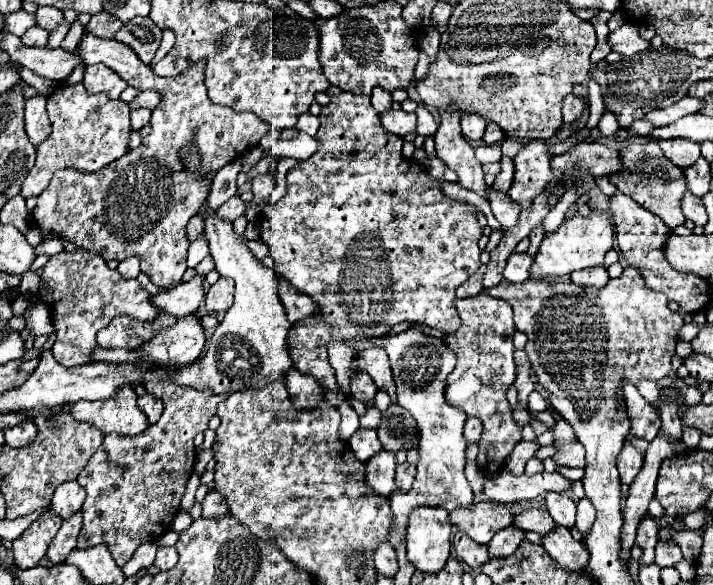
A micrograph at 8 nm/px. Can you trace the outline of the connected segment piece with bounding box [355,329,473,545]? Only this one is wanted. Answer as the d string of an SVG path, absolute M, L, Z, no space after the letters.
M407 329L403 333L391 333L383 337L369 337L367 341L357 341L355 349L371 349L381 347L387 351L391 361L393 379L397 385L397 403L405 407L417 421L421 431L419 441L419 463L417 477L409 491L393 491L391 509L395 515L395 527L389 535L391 545L397 545L405 539L405 523L409 519L411 509L421 505L443 507L447 511L459 507L473 507L473 491L469 481L465 479L465 447L467 439L463 437L463 425L467 421L467 413L451 407L445 401L445 379L455 369L455 353L447 349L445 341L433 335L427 335L419 329Z

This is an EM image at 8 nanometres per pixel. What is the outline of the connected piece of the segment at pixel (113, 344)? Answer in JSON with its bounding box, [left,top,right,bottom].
[97,315,163,349]

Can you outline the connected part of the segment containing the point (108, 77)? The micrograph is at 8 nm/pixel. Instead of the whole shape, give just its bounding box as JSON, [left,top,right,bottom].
[83,65,127,99]

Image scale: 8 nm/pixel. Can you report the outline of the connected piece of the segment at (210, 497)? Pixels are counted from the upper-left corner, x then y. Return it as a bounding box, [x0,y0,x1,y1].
[203,489,229,517]

